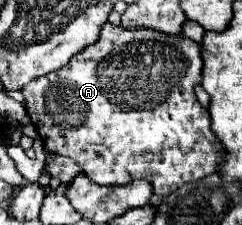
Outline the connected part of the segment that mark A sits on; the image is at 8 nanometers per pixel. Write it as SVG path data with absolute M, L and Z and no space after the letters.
M106 23L102 27L100 39L86 47L82 53L78 53L76 57L70 59L70 63L66 63L60 71L52 71L52 75L44 75L44 79L34 79L32 83L28 83L22 93L26 97L26 111L28 117L32 119L32 123L36 125L36 131L40 133L44 145L48 147L48 151L56 153L56 155L66 155L72 157L80 167L82 173L86 177L90 177L94 183L100 185L122 185L134 179L146 179L152 183L154 193L156 195L170 195L172 191L176 191L180 185L190 183L190 181L198 181L210 173L216 171L216 163L220 163L220 159L224 159L224 151L220 151L220 143L216 143L216 135L212 135L210 129L210 119L208 119L208 111L198 103L194 87L200 85L200 75L202 75L202 57L200 57L200 43L184 37L184 35L164 35L160 31L152 31L152 29L126 29L122 25L112 25Z

